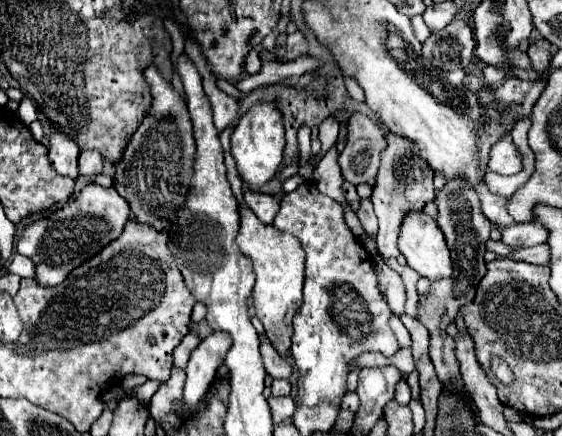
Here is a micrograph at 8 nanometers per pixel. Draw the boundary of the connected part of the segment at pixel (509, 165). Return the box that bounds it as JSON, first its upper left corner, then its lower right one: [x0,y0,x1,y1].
[487,129,523,175]

